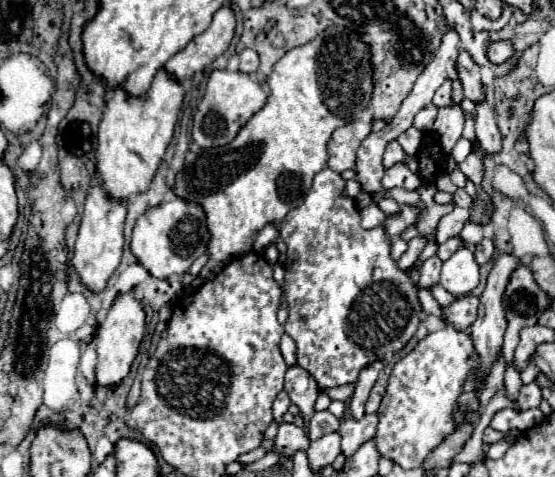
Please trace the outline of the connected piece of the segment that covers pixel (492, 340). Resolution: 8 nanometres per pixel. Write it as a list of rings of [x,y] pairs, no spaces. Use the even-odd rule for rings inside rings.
[[[503,253],[497,257],[489,277],[487,277],[487,285],[485,285],[485,291],[481,293],[481,305],[479,305],[479,317],[477,321],[469,327],[471,331],[471,337],[473,337],[473,343],[475,343],[475,349],[481,357],[481,365],[483,365],[483,373],[489,375],[489,369],[493,365],[493,361],[497,359],[499,351],[501,351],[501,343],[503,343],[503,333],[507,329],[507,319],[505,319],[505,309],[501,305],[503,301],[503,293],[505,293],[505,287],[509,283],[509,275],[513,275],[513,271],[519,267],[519,259],[513,255],[513,253]]]

